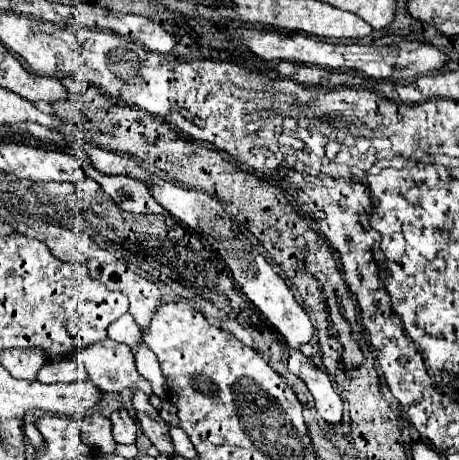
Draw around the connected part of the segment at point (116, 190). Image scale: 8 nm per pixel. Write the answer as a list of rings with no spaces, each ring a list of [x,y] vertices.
[[[85,153],[79,157],[79,161],[81,161],[85,175],[95,179],[103,187],[103,191],[109,193],[111,199],[123,211],[165,213],[165,209],[161,209],[161,205],[157,205],[157,201],[153,201],[153,197],[149,197],[149,189],[145,189],[145,185],[141,185],[141,181],[127,177],[127,175],[103,175],[91,165],[91,161]]]

